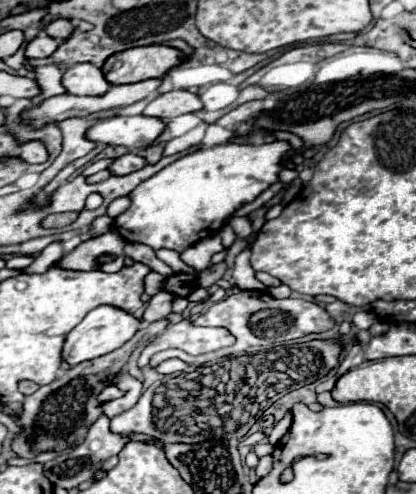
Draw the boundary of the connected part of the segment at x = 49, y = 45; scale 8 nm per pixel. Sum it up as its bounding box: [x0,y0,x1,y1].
[25,36,61,58]

